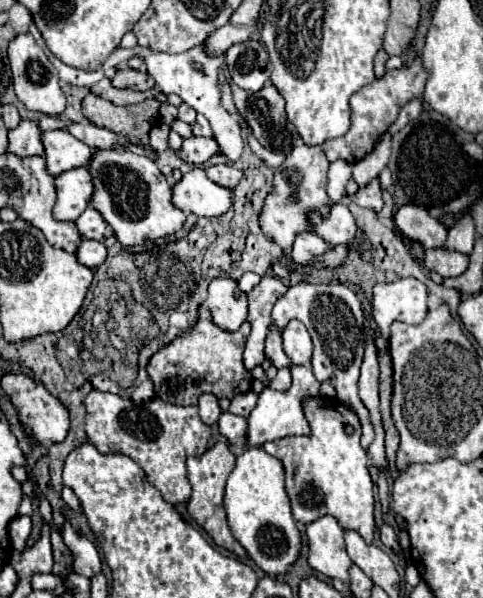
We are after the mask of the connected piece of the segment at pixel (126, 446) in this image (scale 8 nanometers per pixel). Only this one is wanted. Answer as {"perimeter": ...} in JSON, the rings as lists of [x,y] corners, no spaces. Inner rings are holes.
{"perimeter":[[[90,391],[84,405],[88,443],[100,453],[122,453],[138,463],[166,503],[184,505],[190,499],[192,489],[186,479],[186,459],[202,455],[210,441],[210,427],[200,421],[198,407],[178,407],[160,399],[150,399],[144,405],[102,391]]]}

